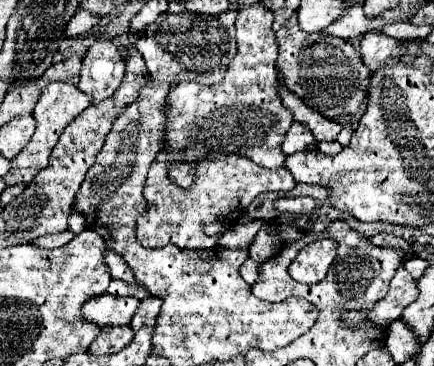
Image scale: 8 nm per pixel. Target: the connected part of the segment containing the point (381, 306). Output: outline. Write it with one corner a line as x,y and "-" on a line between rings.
398,267
394,279
390,281
390,291
384,299
376,301
376,305
368,311
344,311
342,323
346,327
360,327
360,323
372,323
376,327
388,327
388,323
394,323
400,319
402,311
418,297
418,287
412,275

